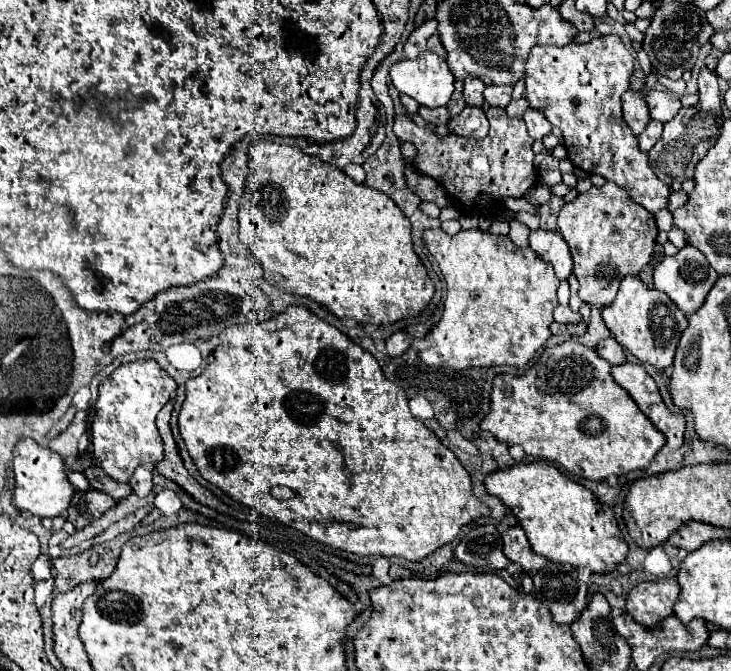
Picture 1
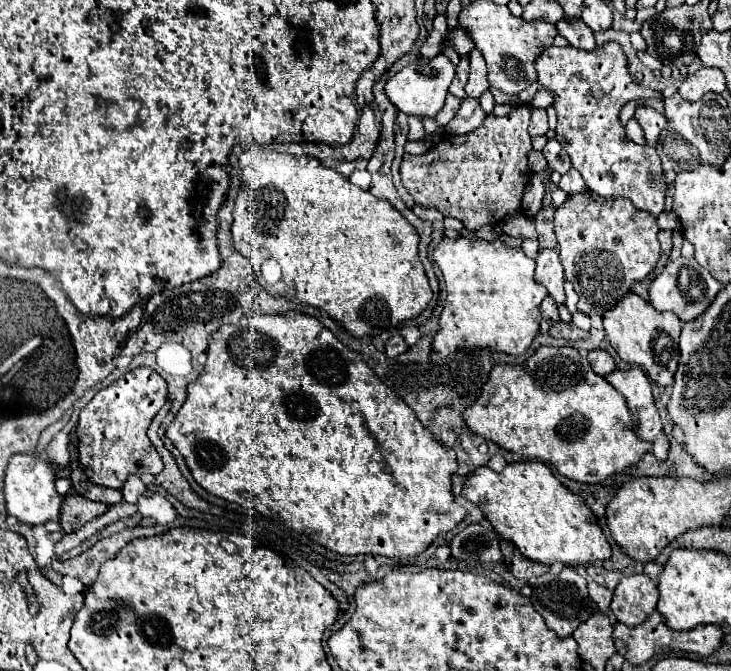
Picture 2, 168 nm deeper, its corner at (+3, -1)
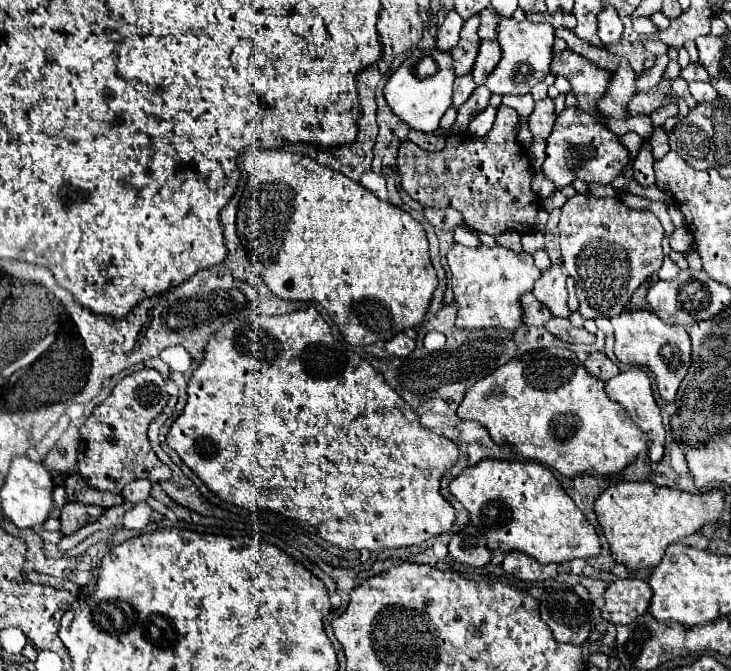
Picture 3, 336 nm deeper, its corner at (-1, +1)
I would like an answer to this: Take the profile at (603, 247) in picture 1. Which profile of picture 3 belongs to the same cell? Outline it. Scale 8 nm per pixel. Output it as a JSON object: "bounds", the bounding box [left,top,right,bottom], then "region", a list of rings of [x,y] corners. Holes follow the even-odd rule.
{"bounds":[561,194,663,318],"region":[[[575,194],[561,208],[561,256],[567,274],[575,280],[583,318],[613,318],[625,310],[633,292],[663,264],[663,226],[651,210],[627,208],[617,198]]]}

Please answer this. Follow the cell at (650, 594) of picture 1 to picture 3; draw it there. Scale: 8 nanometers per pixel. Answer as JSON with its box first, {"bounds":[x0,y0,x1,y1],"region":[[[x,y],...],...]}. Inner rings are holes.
{"bounds":[601,580,653,624],"region":[[[615,580],[605,590],[601,614],[613,624],[631,624],[649,610],[649,596],[653,596],[653,590],[645,580]]]}

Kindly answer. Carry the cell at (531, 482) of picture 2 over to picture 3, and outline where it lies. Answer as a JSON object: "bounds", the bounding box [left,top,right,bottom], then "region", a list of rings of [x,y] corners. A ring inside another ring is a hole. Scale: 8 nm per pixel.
{"bounds":[449,458,601,564],"region":[[[485,458],[479,464],[461,472],[451,484],[449,492],[469,510],[473,526],[487,536],[487,548],[491,552],[511,552],[519,550],[535,558],[539,564],[549,562],[569,562],[573,558],[593,558],[601,554],[601,542],[595,528],[589,524],[585,514],[575,506],[575,502],[561,488],[553,472],[539,462],[505,462]]]}

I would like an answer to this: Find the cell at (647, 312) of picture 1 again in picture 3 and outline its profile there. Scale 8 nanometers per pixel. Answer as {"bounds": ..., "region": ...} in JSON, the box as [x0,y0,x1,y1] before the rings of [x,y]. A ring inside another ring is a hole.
{"bounds":[611,310,691,402],"region":[[[625,310],[621,316],[611,318],[615,328],[615,356],[623,364],[647,366],[655,374],[657,390],[665,402],[673,402],[681,380],[691,364],[691,342],[685,328],[679,324],[665,324],[649,310]]]}

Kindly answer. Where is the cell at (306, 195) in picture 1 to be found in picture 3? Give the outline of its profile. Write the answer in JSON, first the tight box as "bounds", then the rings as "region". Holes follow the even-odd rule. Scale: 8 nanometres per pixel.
{"bounds":[237,150,437,346],"region":[[[251,150],[247,154],[247,160],[245,160],[245,168],[251,174],[251,182],[247,184],[247,188],[243,192],[243,198],[241,198],[241,204],[239,204],[237,234],[239,234],[245,250],[249,252],[251,260],[261,266],[261,276],[263,276],[265,284],[269,286],[269,290],[275,292],[275,296],[279,296],[283,300],[319,302],[327,310],[327,314],[333,318],[333,322],[339,326],[343,338],[353,346],[373,344],[373,342],[379,342],[379,340],[387,342],[397,332],[413,328],[425,318],[431,296],[437,288],[437,274],[435,274],[435,270],[431,266],[431,260],[429,260],[425,230],[415,218],[411,218],[405,210],[397,208],[395,204],[379,200],[373,192],[363,188],[359,182],[353,182],[351,178],[343,176],[341,172],[335,172],[335,170],[315,162],[305,154],[291,154],[291,152],[285,152],[285,150]]]}

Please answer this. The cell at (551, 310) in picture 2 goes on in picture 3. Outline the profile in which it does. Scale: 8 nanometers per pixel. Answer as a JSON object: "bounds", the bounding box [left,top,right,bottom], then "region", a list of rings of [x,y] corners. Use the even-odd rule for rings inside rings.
{"bounds":[521,294,553,328],"region":[[[523,294],[521,296],[521,306],[525,310],[525,316],[523,316],[523,322],[527,326],[537,326],[537,328],[543,328],[543,324],[553,316],[549,314],[549,310],[537,302],[537,298],[533,294]]]}

